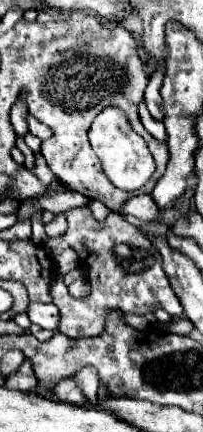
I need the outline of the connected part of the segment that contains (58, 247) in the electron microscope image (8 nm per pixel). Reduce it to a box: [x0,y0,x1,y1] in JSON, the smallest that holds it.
[45,206,183,338]

